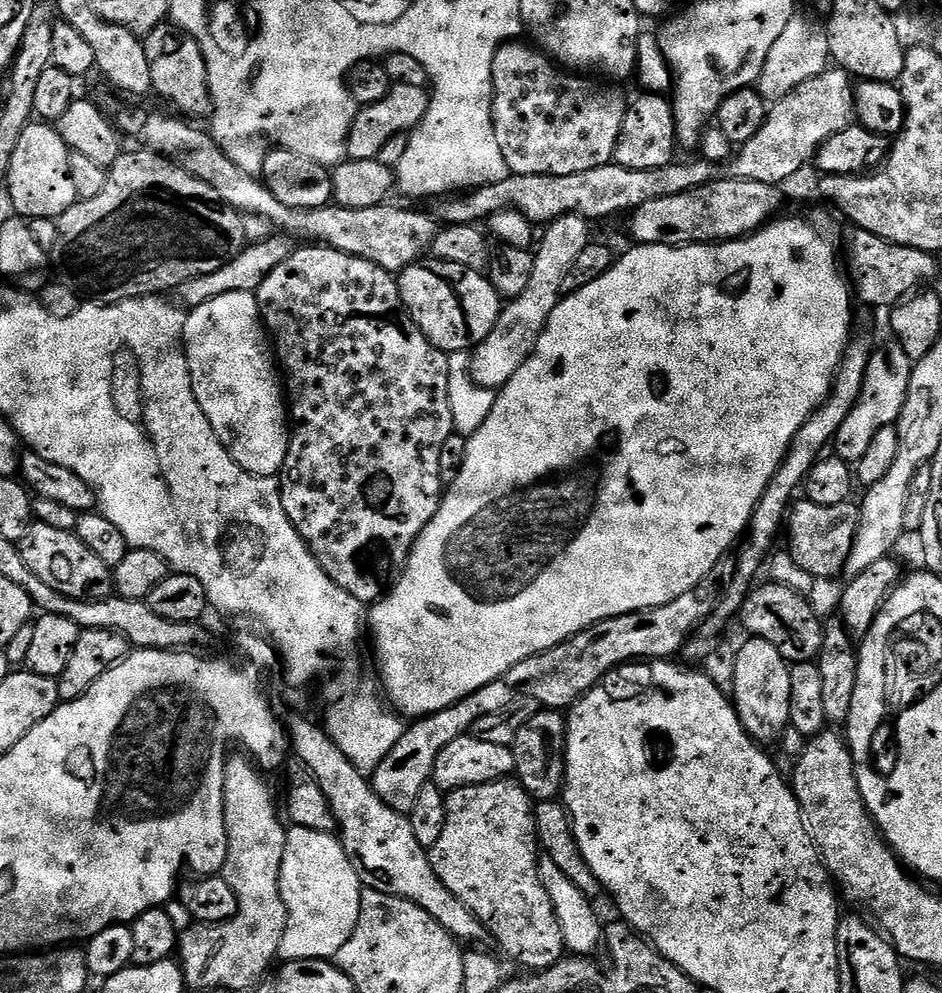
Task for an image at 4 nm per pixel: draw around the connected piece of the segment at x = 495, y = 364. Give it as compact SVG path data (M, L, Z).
M563 216L543 229L544 237L541 240L539 237L538 247L534 252L536 265L530 278L530 286L526 286L526 290L522 290L522 294L509 303L512 304L509 308L507 305L501 311L494 330L490 330L488 337L470 353L472 377L474 382L478 382L478 386L493 390L503 388L506 382L510 382L510 378L514 378L514 374L518 374L518 366L522 366L522 362L532 356L550 314L562 299L566 274L570 274L574 258L578 258L578 254L582 254L582 250L586 250L590 242L588 228L589 221L582 216Z

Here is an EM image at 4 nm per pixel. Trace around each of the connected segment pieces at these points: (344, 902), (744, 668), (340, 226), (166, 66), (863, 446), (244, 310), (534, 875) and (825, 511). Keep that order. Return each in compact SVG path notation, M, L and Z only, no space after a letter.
M295 826L287 829L286 854L280 871L280 893L286 906L288 921L286 934L280 943L281 961L327 960L331 961L346 946L350 934L360 917L360 893L362 885L346 850L331 832L315 832Z
M759 638L740 644L737 651L737 666L734 667L734 707L748 735L761 745L779 741L789 726L790 718L790 664L767 642Z
M124 108L120 112L118 128L125 137L137 136L147 151L156 152L159 156L172 160L179 168L186 170L186 174L206 182L210 190L218 193L218 198L222 198L224 203L235 208L237 212L259 216L261 221L269 225L272 223L276 227L273 229L301 241L315 242L342 254L366 258L366 262L374 262L374 266L382 266L382 270L393 274L399 274L406 266L417 263L423 257L420 255L431 249L438 224L429 213L428 217L424 212L411 212L408 208L391 208L391 203L388 202L362 210L339 206L298 210L285 206L283 202L278 202L278 198L274 198L274 194L270 194L263 179L242 171L238 166L234 166L234 162L230 162L230 158L226 158L211 131L204 129L203 132L192 125L195 123L179 115L171 115L167 116L164 112L143 112L140 108Z
M165 22L157 25L156 28L150 30L147 36L143 37L144 49L146 50L146 58L150 61L150 82L152 83L152 92L160 95L168 104L173 104L175 111L184 118L196 118L192 116L204 116L204 118L212 115L212 95L208 93L208 71L206 70L206 62L202 50L198 46L198 42L189 32L182 30L176 24Z
M889 342L875 349L868 363L866 378L862 386L862 394L842 422L842 430L838 430L834 441L834 454L842 458L847 464L855 465L865 456L874 434L883 428L891 428L902 414L902 406L906 406L906 394L910 390L910 378L912 377L912 365L914 361L902 350L902 346L895 342Z
M250 292L222 294L222 298L210 298L202 306L191 309L184 322L182 341L188 357L192 389L202 406L202 414L210 422L214 434L222 446L246 470L255 476L276 476L286 462L290 435L290 408L286 403L286 388L278 371L278 361L273 345L260 318L258 302Z
M509 778L507 780L495 780L494 782L486 782L485 784L471 784L465 788L459 788L453 792L447 793L448 801L446 802L446 827L442 830L442 838L438 838L438 842L434 842L434 846L428 849L428 857L434 866L434 874L438 874L438 878L442 878L442 882L446 886L446 890L450 890L450 894L454 894L454 898L458 898L458 902L462 902L462 906L466 906L466 910L470 910L481 920L489 937L500 943L499 951L505 957L509 956L512 960L517 960L524 970L539 970L541 968L549 968L554 966L559 960L563 960L566 955L564 939L562 938L562 926L558 924L558 918L554 912L554 906L550 902L550 894L546 894L546 886L540 877L540 858L542 849L540 841L536 839L536 813L534 811L534 801L528 795L528 791L522 787L519 780Z
M804 498L793 503L786 521L787 551L792 553L794 562L807 570L817 581L824 582L831 576L841 575L850 558L850 550L856 541L860 525L860 510L855 503L838 506L818 506Z

